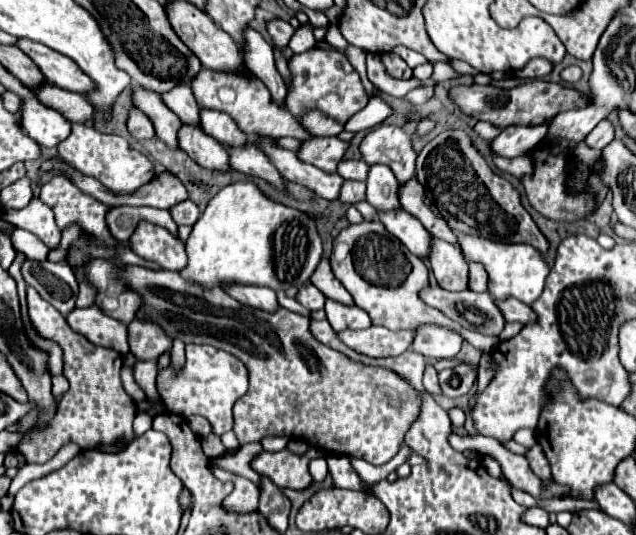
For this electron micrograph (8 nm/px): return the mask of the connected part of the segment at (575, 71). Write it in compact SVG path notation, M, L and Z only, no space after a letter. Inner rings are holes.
M569 66L561 72L561 80L566 84L573 84L582 76L582 70L577 66Z

